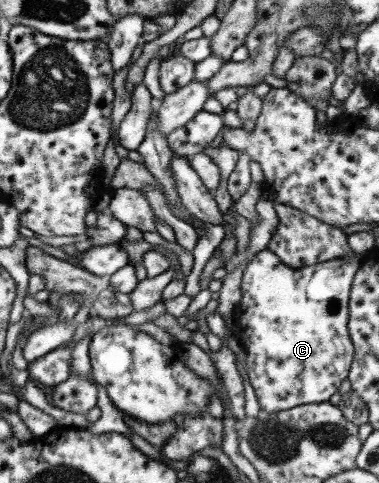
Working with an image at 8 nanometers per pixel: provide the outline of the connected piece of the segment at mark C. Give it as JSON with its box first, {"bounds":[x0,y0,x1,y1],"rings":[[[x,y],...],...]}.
{"bounds":[235,248,363,413],"rings":[[[268,248],[259,251],[250,259],[248,265],[244,268],[242,276],[242,299],[237,306],[235,317],[235,335],[241,340],[243,347],[247,352],[246,372],[249,375],[249,381],[255,391],[255,396],[259,401],[261,411],[265,413],[277,413],[283,410],[290,410],[297,406],[309,405],[314,403],[329,402],[330,397],[339,392],[342,382],[348,378],[350,366],[354,359],[354,344],[352,343],[349,329],[349,311],[348,302],[350,299],[350,288],[356,272],[359,270],[363,259],[363,254],[351,255],[333,260],[314,264],[313,266],[294,269],[280,261],[280,258],[273,254]]]}

